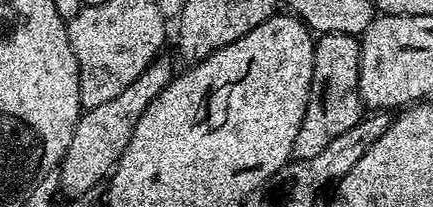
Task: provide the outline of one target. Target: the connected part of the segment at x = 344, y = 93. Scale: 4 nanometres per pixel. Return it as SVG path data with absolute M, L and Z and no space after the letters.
M323 32L314 41L314 69L312 70L312 86L308 106L304 110L304 122L300 122L300 134L296 134L294 143L294 160L316 158L320 150L324 150L332 142L332 138L340 138L344 130L352 130L362 120L364 105L358 89L360 82L360 50L359 37L340 34L339 32Z

